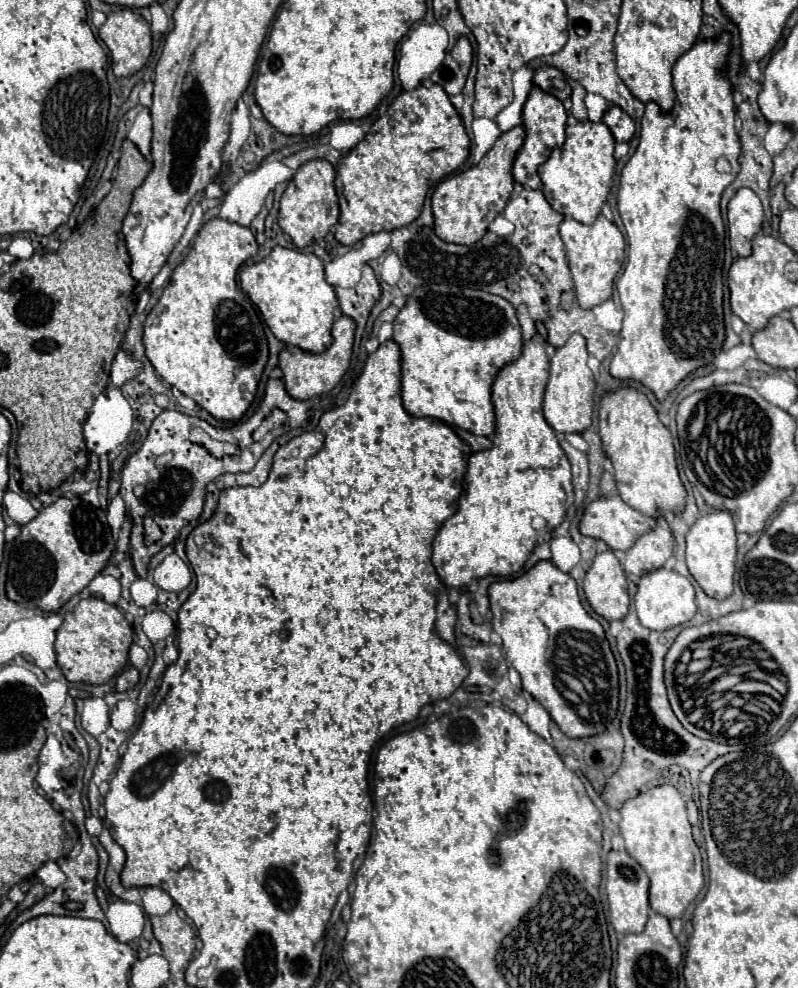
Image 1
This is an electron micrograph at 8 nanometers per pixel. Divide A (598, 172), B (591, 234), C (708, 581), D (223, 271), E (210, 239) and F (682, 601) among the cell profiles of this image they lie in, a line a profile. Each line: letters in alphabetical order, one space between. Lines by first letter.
A
B
C
D E
F

